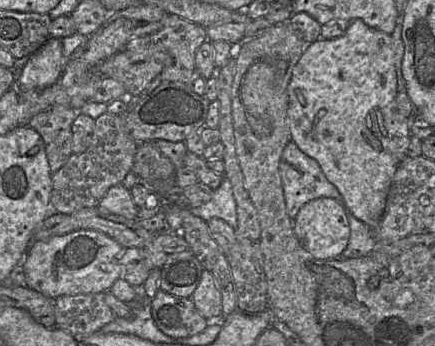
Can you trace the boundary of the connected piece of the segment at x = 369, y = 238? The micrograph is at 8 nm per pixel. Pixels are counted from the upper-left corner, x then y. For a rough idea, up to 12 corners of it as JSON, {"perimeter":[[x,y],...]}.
{"perimeter":[[345,214],[348,244],[336,259],[368,255],[376,244],[373,228]]}

